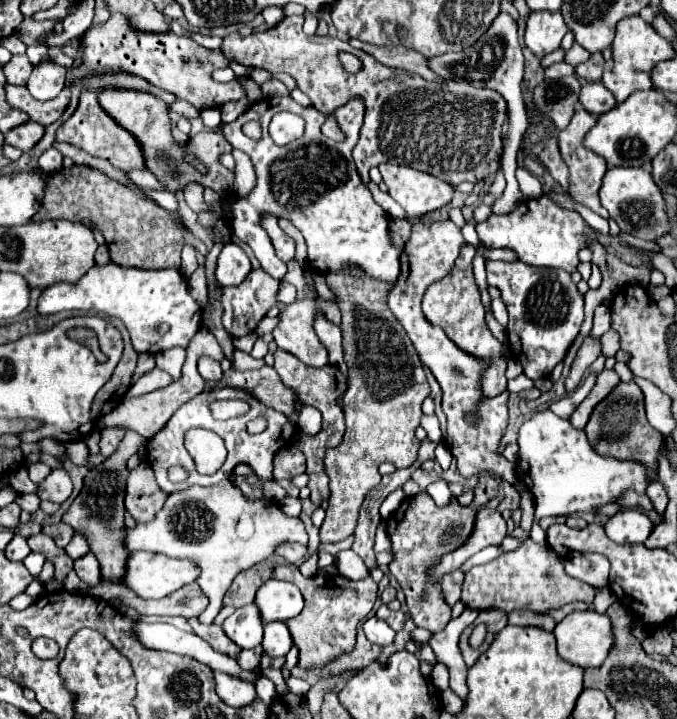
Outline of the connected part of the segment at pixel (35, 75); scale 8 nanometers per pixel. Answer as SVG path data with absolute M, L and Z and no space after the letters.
M42 61L34 67L26 87L34 99L50 101L64 89L64 81L66 81L64 67L60 67L54 61Z

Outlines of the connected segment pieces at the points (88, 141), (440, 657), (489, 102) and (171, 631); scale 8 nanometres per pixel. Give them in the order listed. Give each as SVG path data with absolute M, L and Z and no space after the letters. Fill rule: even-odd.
M82 89L80 103L72 117L68 117L56 131L56 141L66 141L70 145L80 147L82 151L110 161L116 169L132 171L132 169L146 169L144 151L140 149L140 143L136 143L136 137L130 131L124 131L98 103L96 93L92 89Z
M464 609L460 613L460 617L452 619L444 631L440 633L434 633L430 637L430 647L436 655L436 663L444 663L448 667L448 673L450 673L450 689L460 695L462 699L466 699L466 693L468 693L468 687L466 687L466 663L462 659L462 653L458 649L458 637L460 633L464 631L466 625L470 625L478 615L477 610Z
M294 15L294 17L284 17L276 27L264 33L256 33L248 37L240 37L238 33L232 33L224 37L222 53L226 57L234 57L238 63L244 63L248 67L262 67L272 73L282 71L282 73L292 75L296 79L298 89L310 97L312 105L328 115L326 125L323 124L321 127L322 133L328 138L330 138L330 121L336 121L332 117L334 109L346 104L352 97L362 97L366 103L366 115L364 115L364 125L360 131L360 141L356 149L352 151L352 155L354 155L354 161L364 185L370 183L368 171L372 167L378 167L384 161L406 161L406 165L422 173L434 175L438 179L444 179L444 183L452 187L456 187L462 181L476 183L496 173L498 155L502 151L500 131L504 123L504 103L506 103L502 95L498 95L492 89L472 87L470 83L452 83L452 81L446 85L428 83L420 75L414 75L402 69L390 69L390 67L384 67L382 63L376 63L376 59L372 59L368 53L350 47L346 41L340 41L338 37L306 35L302 31L302 23L304 23L302 15ZM338 51L354 53L362 61L362 71L356 75L346 73L338 61Z
M138 623L136 635L144 647L172 651L178 655L188 655L216 671L228 671L228 675L240 675L240 679L248 679L248 683L256 683L256 679L260 677L256 671L244 671L234 659L228 659L228 655L214 651L196 633L176 629L174 625Z

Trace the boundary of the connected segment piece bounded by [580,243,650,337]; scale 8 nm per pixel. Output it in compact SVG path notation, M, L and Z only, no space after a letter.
M590 243L588 249L592 251L592 263L600 267L602 271L602 285L584 297L586 305L584 305L584 323L580 333L586 337L592 331L592 315L594 309L600 305L602 299L612 299L614 293L618 293L626 283L640 283L642 287L648 285L648 269L650 265L644 261L642 267L632 267L626 261L614 257L612 253L608 253L600 243Z

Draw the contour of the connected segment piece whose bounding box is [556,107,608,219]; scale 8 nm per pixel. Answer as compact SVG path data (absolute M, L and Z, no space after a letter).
M578 107L576 113L574 113L574 117L572 117L572 121L570 121L570 125L568 125L564 131L560 131L560 133L556 135L556 139L558 139L560 155L562 155L564 163L568 165L568 171L570 171L570 187L568 187L568 193L572 195L572 199L574 199L576 203L586 205L588 209L592 209L592 211L598 213L600 217L606 217L606 219L608 219L608 211L604 211L604 207L600 205L600 199L598 199L598 189L600 189L602 177L604 177L604 173L606 173L606 161L604 161L600 155L588 151L588 149L582 145L584 135L590 131L590 127L592 127L594 123L596 123L596 117L590 115L588 111L584 111L582 107Z

